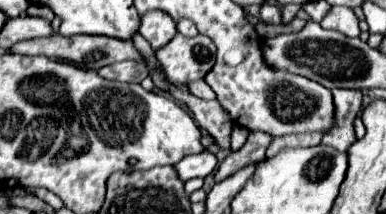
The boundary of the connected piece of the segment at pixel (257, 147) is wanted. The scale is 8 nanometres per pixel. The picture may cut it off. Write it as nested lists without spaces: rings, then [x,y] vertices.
[[[250,132],[250,136],[248,136],[246,144],[242,146],[242,150],[238,150],[234,154],[228,154],[226,160],[216,168],[214,182],[222,182],[228,176],[236,174],[238,170],[242,170],[242,168],[246,168],[254,162],[260,162],[264,158],[264,152],[266,152],[270,142],[272,142],[272,136],[262,134],[262,132]]]

